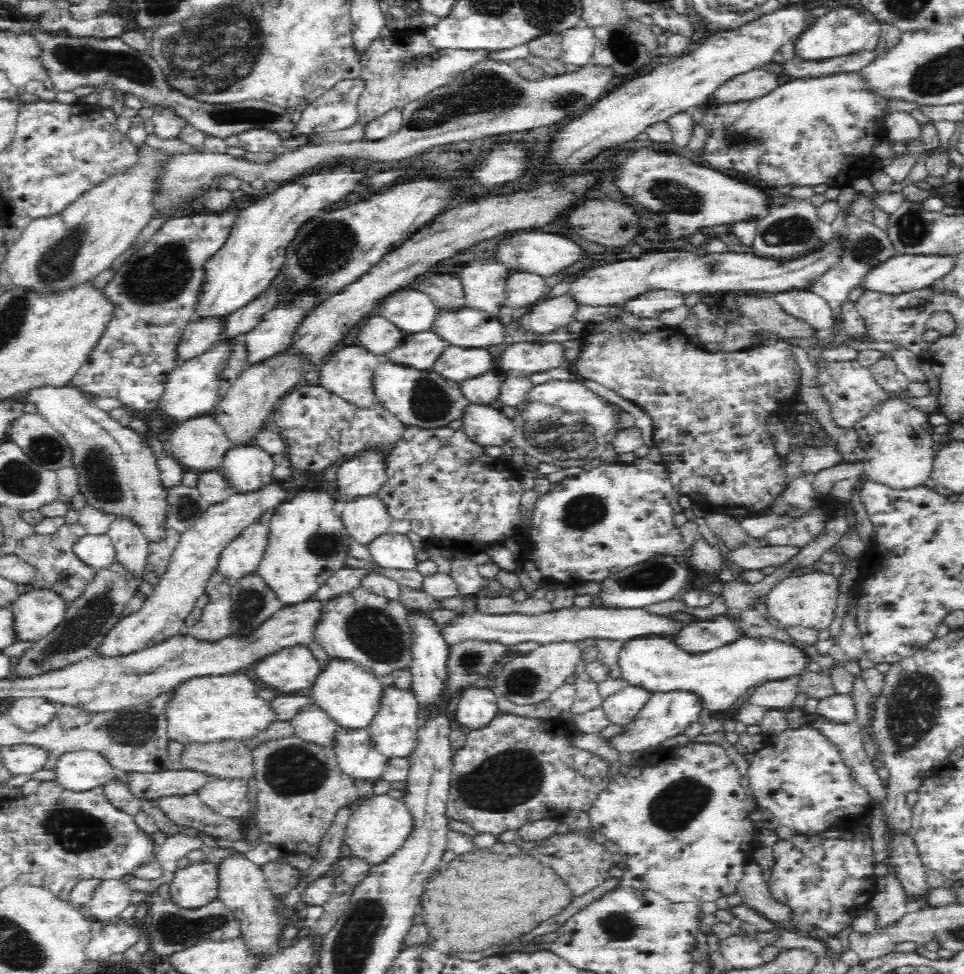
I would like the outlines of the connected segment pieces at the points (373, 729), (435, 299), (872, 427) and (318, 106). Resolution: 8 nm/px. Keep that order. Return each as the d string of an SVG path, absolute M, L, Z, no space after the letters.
M394 686L384 689L380 710L374 722L370 722L367 726L372 743L384 757L409 758L414 754L418 731L422 723L420 709L421 704L414 692L399 690Z
M432 274L422 280L416 290L426 293L439 311L457 311L461 309L464 293L458 275Z
M890 397L874 407L864 418L853 427L859 434L859 446L867 452L863 462L836 465L844 468L848 474L846 479L855 479L861 473L869 476L872 482L888 486L892 490L910 490L924 486L931 478L934 470L934 442L931 437L929 415L908 405L908 403Z
M361 76L337 82L303 110L301 119L291 132L292 137L350 128L358 122L358 105L367 86L368 82Z

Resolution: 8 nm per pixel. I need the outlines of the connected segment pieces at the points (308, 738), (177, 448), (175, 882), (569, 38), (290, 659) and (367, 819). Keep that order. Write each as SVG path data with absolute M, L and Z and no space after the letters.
M314 706L305 710L298 714L291 724L297 738L320 748L334 748L340 726L334 723L322 708Z
M212 415L178 424L170 436L172 457L185 472L222 472L230 441L224 438Z
M215 861L177 869L169 882L169 894L176 906L186 910L196 910L218 899Z
M580 24L568 29L561 37L561 54L559 59L566 65L583 67L591 58L597 43L592 28Z
M293 646L258 661L255 672L273 690L291 694L313 687L324 669L309 646Z
M387 793L374 795L370 800L363 802L358 810L350 814L343 840L352 854L358 855L368 863L379 865L402 848L416 825L414 810L404 797L392 798Z

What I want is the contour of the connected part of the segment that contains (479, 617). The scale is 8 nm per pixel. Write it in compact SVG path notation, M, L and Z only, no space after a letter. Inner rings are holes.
M569 607L557 611L549 611L536 615L526 615L522 613L510 614L484 614L472 613L463 614L456 620L453 620L448 628L443 632L445 641L450 645L452 642L458 642L462 638L488 638L497 639L513 646L518 642L528 642L533 640L540 644L550 642L582 642L594 641L597 638L606 638L606 640L620 640L625 643L630 639L659 636L676 640L684 627L690 625L692 620L682 612L674 614L656 615L644 608L604 608L604 607Z

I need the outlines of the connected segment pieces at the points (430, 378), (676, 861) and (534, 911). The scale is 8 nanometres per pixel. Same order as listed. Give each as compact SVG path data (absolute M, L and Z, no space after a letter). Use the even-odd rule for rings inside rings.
M382 362L372 378L376 402L398 417L408 427L424 430L442 428L462 418L469 402L460 390L459 383L446 380L432 369L416 370L410 366Z
M689 743L688 745L676 748L658 747L655 752L643 753L643 756L634 764L631 765L628 773L617 774L611 778L606 784L606 788L600 791L587 814L591 828L594 831L598 830L600 834L604 834L610 842L618 844L621 860L627 864L624 874L621 877L622 885L633 886L634 888L648 888L654 892L663 894L672 902L714 902L720 896L726 897L734 893L736 882L742 876L742 866L748 860L748 852L750 852L750 842L754 840L754 822L746 822L750 814L750 794L748 789L740 785L740 772L734 760L726 754L727 752L716 744L700 744Z
M477 848L440 867L426 884L422 908L432 939L448 940L449 947L454 952L478 952L488 946L510 944L522 934L538 928L538 924L542 924L544 920L560 914L566 906L572 904L574 898L569 883L552 866L532 856L522 858L522 855L516 855L510 858L508 855L488 853Z

